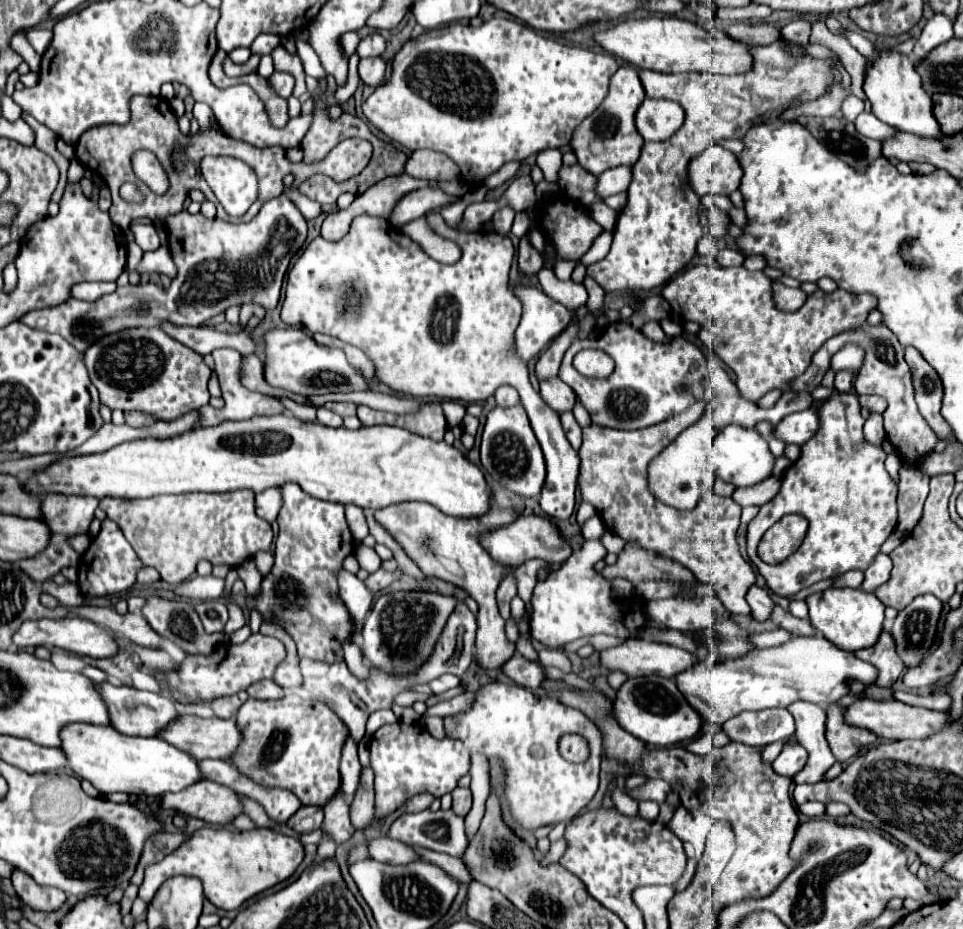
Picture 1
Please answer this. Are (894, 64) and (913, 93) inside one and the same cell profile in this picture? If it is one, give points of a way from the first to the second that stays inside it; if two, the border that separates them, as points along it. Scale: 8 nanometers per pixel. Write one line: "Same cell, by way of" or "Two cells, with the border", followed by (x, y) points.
Same cell, by way of (901, 90)

